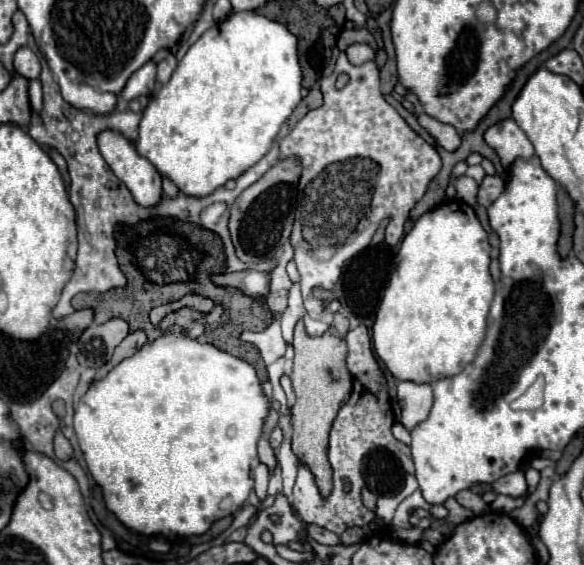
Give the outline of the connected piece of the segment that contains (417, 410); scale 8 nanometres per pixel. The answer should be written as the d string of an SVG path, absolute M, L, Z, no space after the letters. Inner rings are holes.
M399 382L397 402L401 408L401 424L407 430L413 430L421 420L429 416L429 408L433 406L433 388L427 384Z

